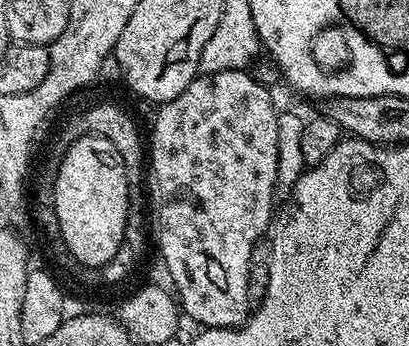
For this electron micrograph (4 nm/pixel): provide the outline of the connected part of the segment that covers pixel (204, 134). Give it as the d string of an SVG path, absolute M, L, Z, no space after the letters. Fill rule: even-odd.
M232 70L216 72L215 74L199 73L197 78L192 79L188 84L188 88L184 88L184 92L180 92L180 96L176 96L171 102L163 102L157 107L158 115L154 118L154 135L148 138L148 166L150 164L150 180L148 176L148 210L152 215L152 226L154 222L154 238L158 241L158 250L162 253L162 262L166 265L166 270L170 273L170 278L174 281L173 289L176 291L177 301L180 303L180 310L183 315L186 314L194 322L199 322L199 327L209 328L212 330L233 330L236 326L244 326L246 319L251 317L252 303L248 296L248 272L250 271L250 260L256 243L263 241L267 237L268 231L272 226L272 219L276 214L276 205L274 206L274 189L279 189L277 178L277 118L279 111L274 110L274 102L270 99L270 94L265 85L259 82L253 73L243 70Z

